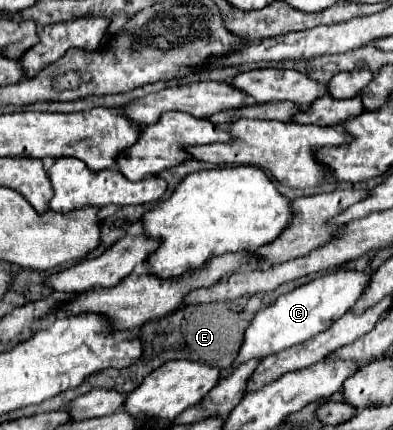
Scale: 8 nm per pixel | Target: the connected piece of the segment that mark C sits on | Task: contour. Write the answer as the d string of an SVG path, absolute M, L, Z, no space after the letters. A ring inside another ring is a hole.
M336 272L336 274L326 274L322 278L316 278L304 286L294 288L288 294L282 294L272 306L260 310L254 320L250 322L246 334L244 334L244 344L234 360L234 364L230 366L230 372L236 370L240 364L256 358L268 358L272 354L278 354L286 348L298 346L302 342L306 342L308 338L316 336L318 332L330 328L330 324L344 316L354 302L360 298L364 286L368 284L368 274L362 272Z

